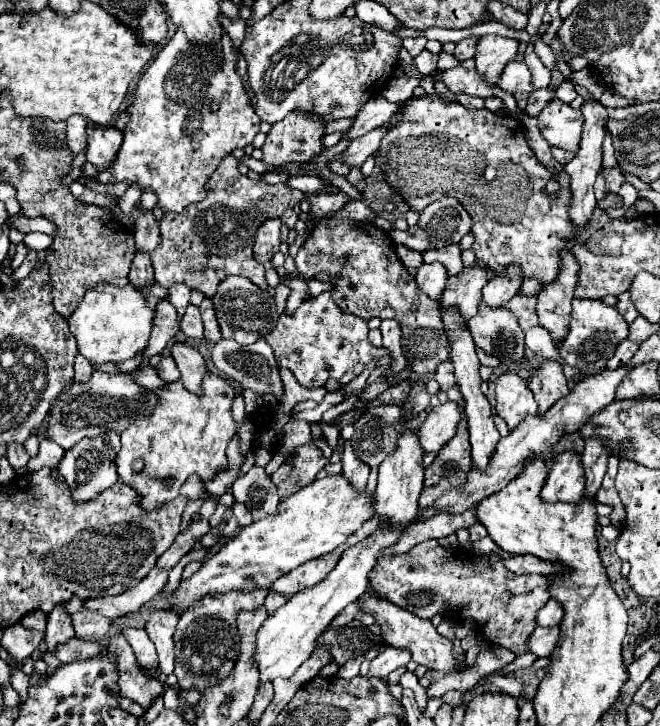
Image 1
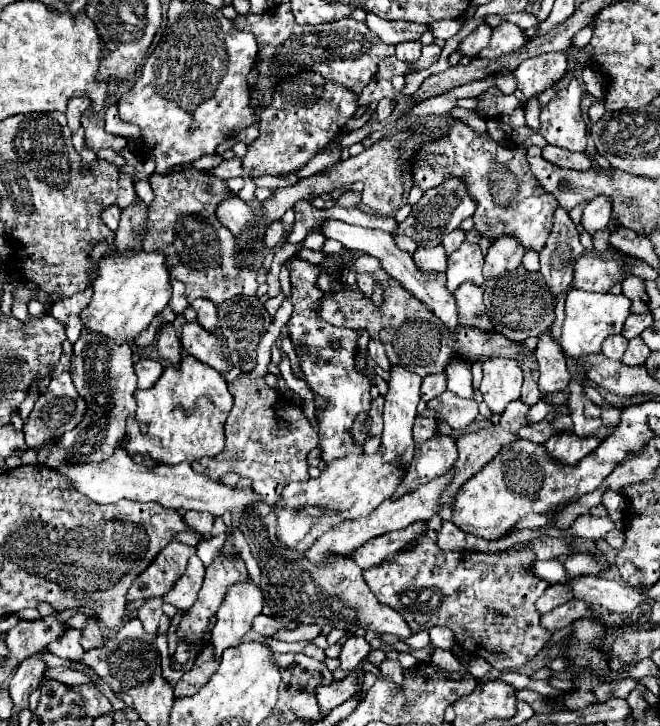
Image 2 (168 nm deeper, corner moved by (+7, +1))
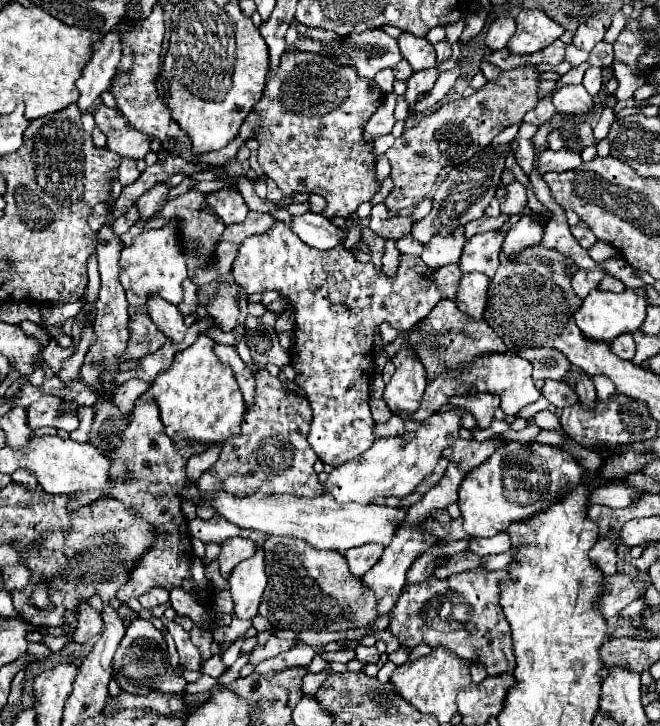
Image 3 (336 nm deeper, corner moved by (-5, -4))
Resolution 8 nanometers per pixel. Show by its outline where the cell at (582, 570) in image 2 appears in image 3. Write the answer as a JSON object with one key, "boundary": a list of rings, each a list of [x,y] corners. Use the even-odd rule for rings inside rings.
{"boundary":[[[610,533],[608,537],[604,537],[602,541],[598,541],[592,547],[590,559],[594,561],[594,565],[598,565],[598,569],[604,575],[616,575],[618,567],[616,567],[616,545],[618,545],[618,533]]]}

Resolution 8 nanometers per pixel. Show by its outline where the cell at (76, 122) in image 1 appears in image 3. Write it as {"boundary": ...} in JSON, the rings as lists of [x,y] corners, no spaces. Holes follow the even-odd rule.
{"boundary":[[[116,27],[107,33],[100,43],[94,45],[94,55],[88,61],[88,65],[82,71],[82,77],[76,81],[76,87],[80,91],[78,109],[82,113],[90,111],[92,105],[100,99],[104,91],[108,91],[112,77],[120,65],[122,45]]]}

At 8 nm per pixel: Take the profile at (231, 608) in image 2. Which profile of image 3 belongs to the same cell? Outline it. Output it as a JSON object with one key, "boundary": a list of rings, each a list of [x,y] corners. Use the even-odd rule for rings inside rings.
{"boundary":[[[258,547],[256,555],[242,561],[230,575],[230,593],[234,599],[234,617],[254,619],[258,615],[260,599],[266,589],[264,551]]]}

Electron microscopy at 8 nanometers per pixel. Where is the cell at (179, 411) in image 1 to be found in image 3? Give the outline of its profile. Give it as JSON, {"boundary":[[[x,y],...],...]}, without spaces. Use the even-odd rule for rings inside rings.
{"boundary":[[[200,335],[194,345],[174,355],[174,363],[168,371],[160,373],[152,387],[142,395],[142,399],[156,401],[160,409],[160,419],[166,433],[174,443],[204,443],[206,447],[224,445],[228,439],[240,433],[240,423],[246,413],[240,387],[228,367],[212,351],[214,341]]]}

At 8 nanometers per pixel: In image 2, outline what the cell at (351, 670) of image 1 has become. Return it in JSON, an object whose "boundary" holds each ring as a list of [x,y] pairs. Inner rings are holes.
{"boundary":[[[358,636],[348,638],[342,644],[342,652],[338,656],[340,668],[342,670],[352,670],[352,668],[360,666],[360,662],[368,656],[368,652],[370,652],[370,646],[368,646],[368,642],[364,638],[358,638]]]}

